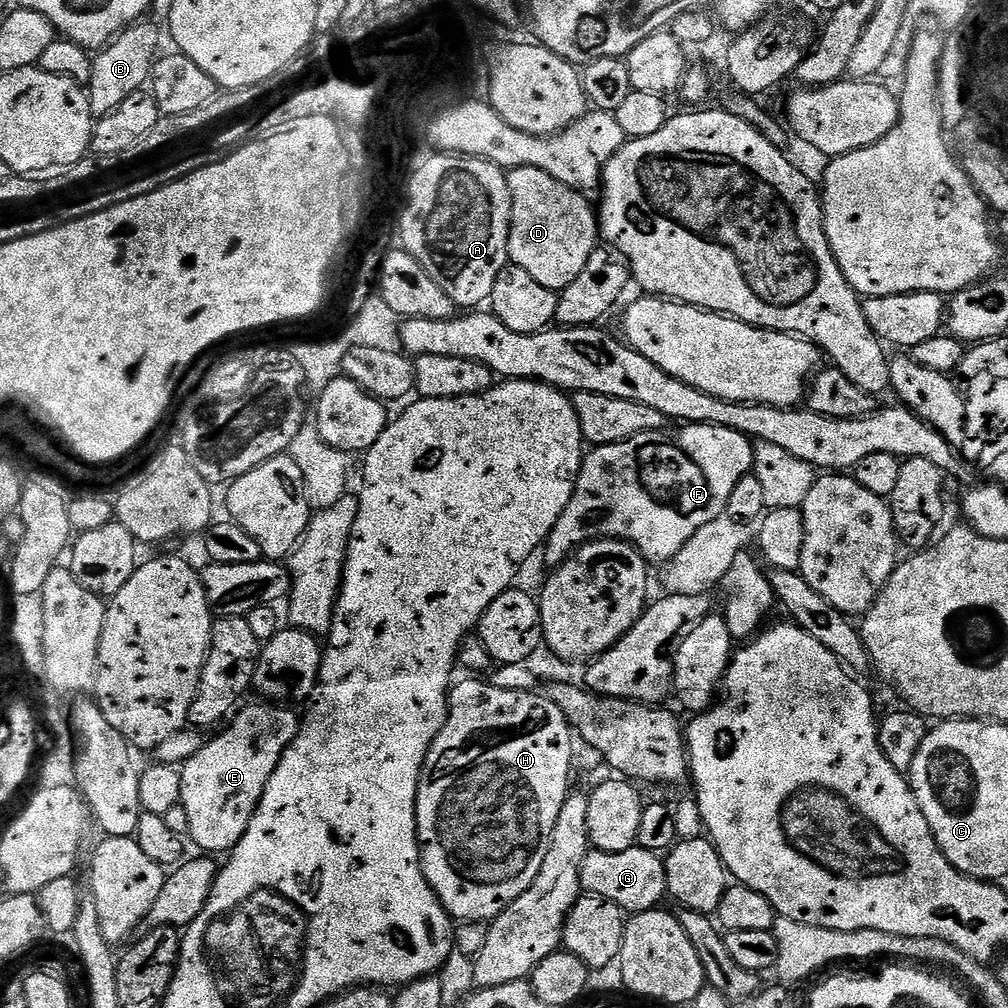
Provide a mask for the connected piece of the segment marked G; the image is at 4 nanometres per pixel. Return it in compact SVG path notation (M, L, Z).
M642 847L622 850L621 852L597 852L589 851L586 862L582 862L582 874L580 875L580 887L587 895L604 896L610 902L624 909L625 913L650 912L657 907L660 899L665 899L668 891L666 882L666 870L664 860L659 855Z

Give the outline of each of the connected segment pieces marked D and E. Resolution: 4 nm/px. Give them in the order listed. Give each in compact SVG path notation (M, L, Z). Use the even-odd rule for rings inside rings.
M513 168L507 173L512 203L512 221L508 235L508 259L517 264L526 274L532 275L542 286L560 293L578 274L582 274L590 254L598 247L598 216L588 205L589 197L583 192L575 192L570 186L550 178L537 168Z
M276 702L259 703L245 703L231 717L230 723L223 729L225 732L214 740L209 739L204 748L198 750L198 754L194 754L194 758L185 760L180 768L180 777L182 778L180 804L186 810L186 818L190 818L188 836L191 843L195 847L197 844L201 853L224 852L223 854L228 854L236 847L242 834L246 834L246 830L250 826L250 818L254 818L254 810L258 810L258 802L262 802L262 794L266 790L266 782L270 782L270 774L274 774L282 754L300 733L301 717L295 716L288 709L291 707L281 706Z

